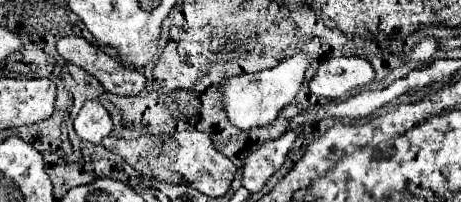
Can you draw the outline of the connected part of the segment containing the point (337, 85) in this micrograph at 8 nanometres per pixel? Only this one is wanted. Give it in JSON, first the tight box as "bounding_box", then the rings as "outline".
{"bounding_box":[309,57,375,99],"outline":[[[339,57],[329,59],[311,79],[309,87],[317,97],[343,99],[355,87],[365,87],[373,83],[375,73],[369,61],[361,57]]]}

